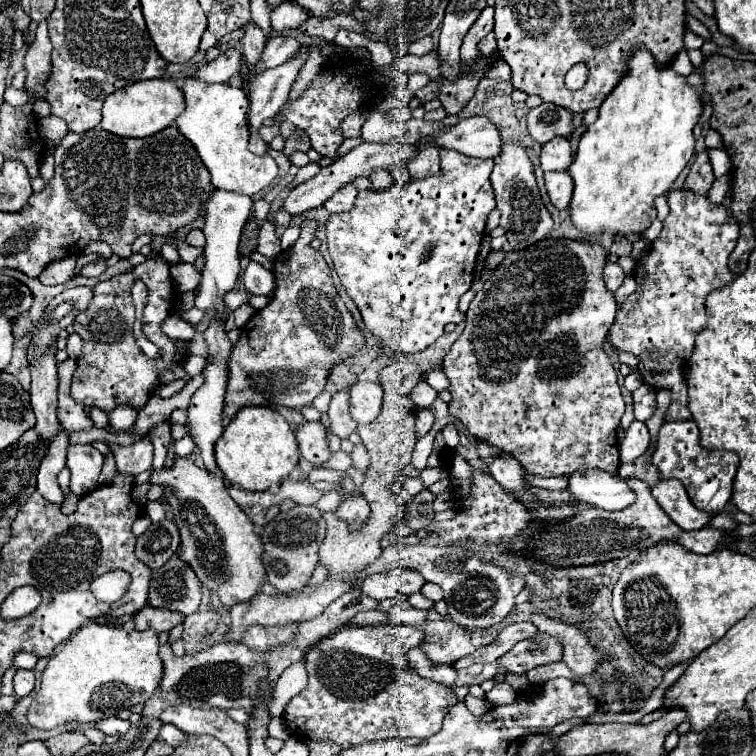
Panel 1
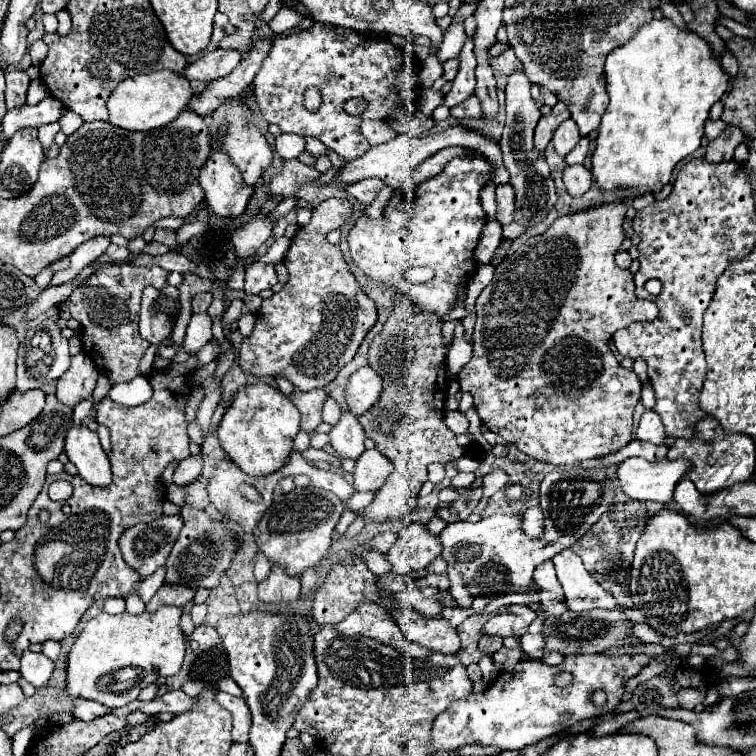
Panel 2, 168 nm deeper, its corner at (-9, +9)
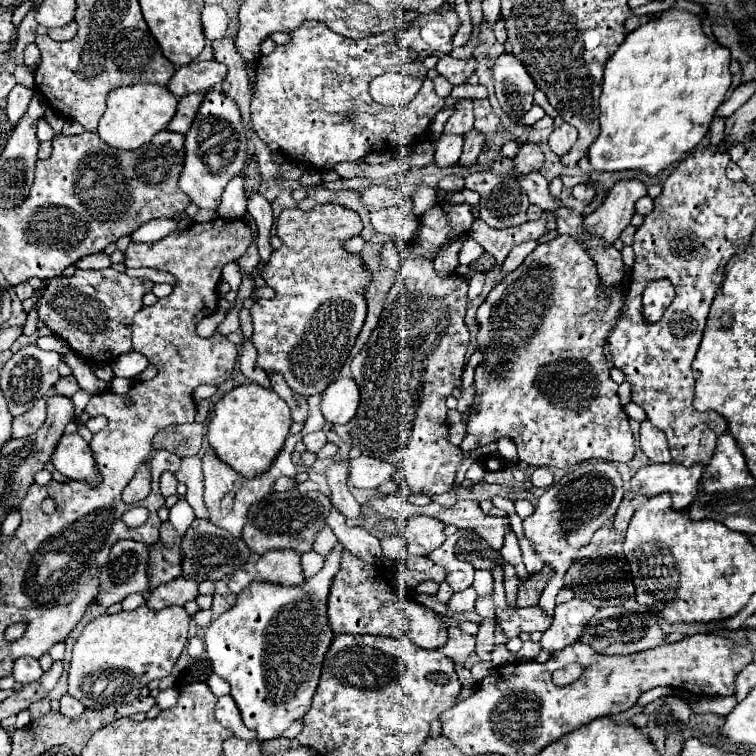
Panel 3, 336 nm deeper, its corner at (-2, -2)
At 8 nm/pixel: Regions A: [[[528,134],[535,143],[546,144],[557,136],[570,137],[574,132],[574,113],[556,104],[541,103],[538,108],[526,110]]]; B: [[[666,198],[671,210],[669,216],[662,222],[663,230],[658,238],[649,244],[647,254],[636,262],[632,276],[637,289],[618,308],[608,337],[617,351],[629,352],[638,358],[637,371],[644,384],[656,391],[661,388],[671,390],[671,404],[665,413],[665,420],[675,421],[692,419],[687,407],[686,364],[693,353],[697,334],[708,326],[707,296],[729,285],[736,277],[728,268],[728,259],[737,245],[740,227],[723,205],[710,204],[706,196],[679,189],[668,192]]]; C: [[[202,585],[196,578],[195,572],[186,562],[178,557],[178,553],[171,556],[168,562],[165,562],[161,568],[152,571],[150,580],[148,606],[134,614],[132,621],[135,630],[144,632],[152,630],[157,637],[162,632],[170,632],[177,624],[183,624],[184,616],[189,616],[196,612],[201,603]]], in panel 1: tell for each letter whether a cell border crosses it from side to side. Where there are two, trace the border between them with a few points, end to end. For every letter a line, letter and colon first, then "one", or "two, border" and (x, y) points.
A: one
B: one
C: two, border (148, 605), (179, 612), (184, 615)

